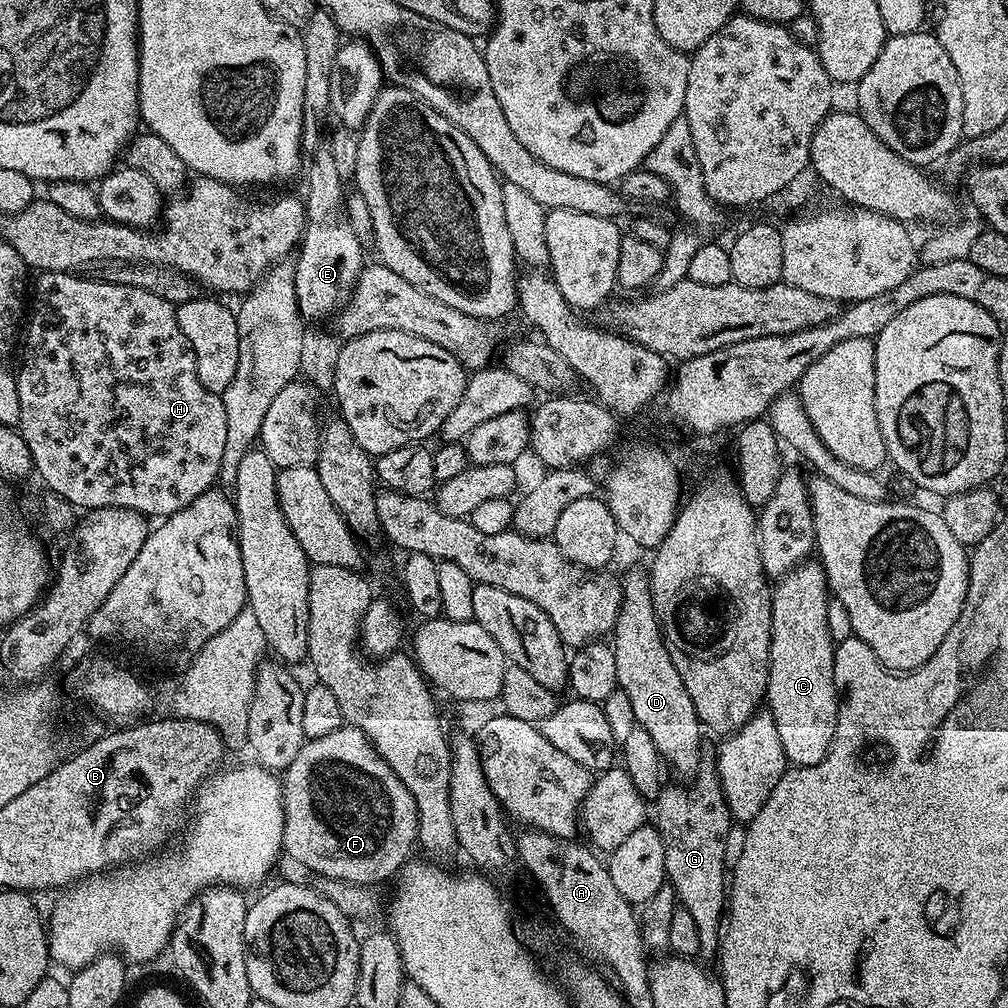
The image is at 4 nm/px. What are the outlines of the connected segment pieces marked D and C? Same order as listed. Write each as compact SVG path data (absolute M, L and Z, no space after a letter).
M632 572L623 577L624 597L618 610L616 626L610 636L614 650L614 666L618 666L616 682L619 688L630 698L630 707L634 710L636 723L658 746L658 754L665 765L672 767L676 776L695 777L700 771L700 732L702 725L682 686L682 677L668 653L664 635L654 610L652 585L649 577L640 572Z
M812 558L779 577L772 588L772 641L768 659L766 708L774 718L778 748L783 759L798 768L809 768L822 762L836 733L838 697L834 682L834 642L830 638L830 626L826 626L829 599L830 589L824 567Z

